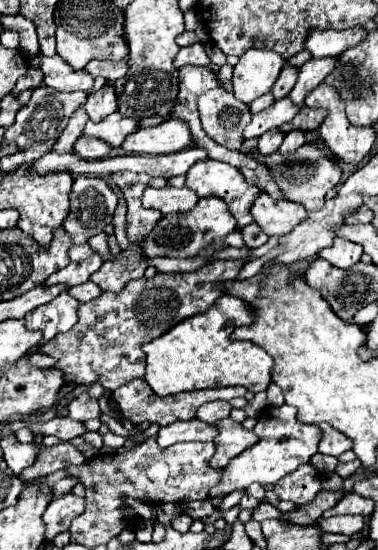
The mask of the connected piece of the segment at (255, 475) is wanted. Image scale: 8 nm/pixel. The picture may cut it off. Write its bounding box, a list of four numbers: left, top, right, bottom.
[209,404,321,500]

